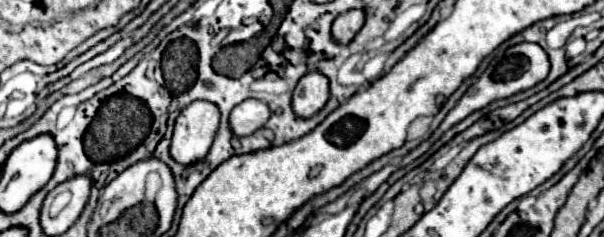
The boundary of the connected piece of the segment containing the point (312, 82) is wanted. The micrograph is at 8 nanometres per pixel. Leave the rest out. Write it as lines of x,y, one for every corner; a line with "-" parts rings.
310,72
302,76
298,86
294,88
292,110
298,118
310,118
324,108
328,98
330,98
328,78
318,72

